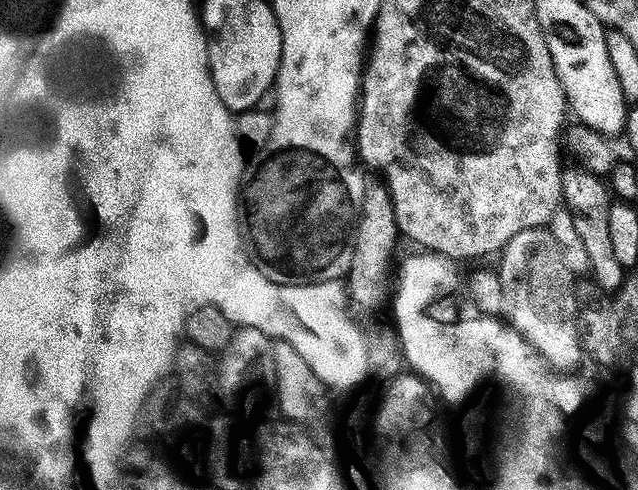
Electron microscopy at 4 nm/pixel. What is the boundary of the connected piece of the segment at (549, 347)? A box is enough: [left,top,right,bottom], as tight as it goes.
[496,228,584,371]

